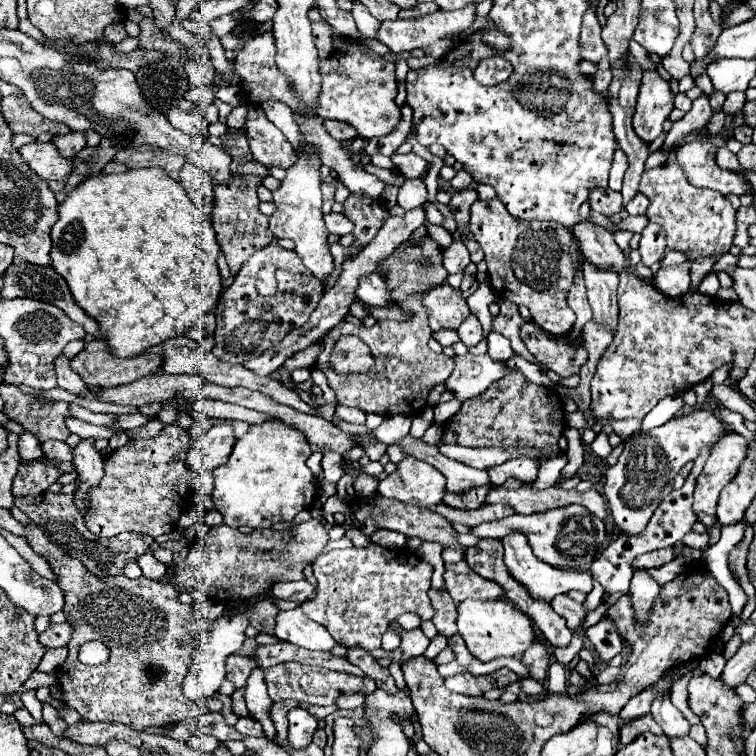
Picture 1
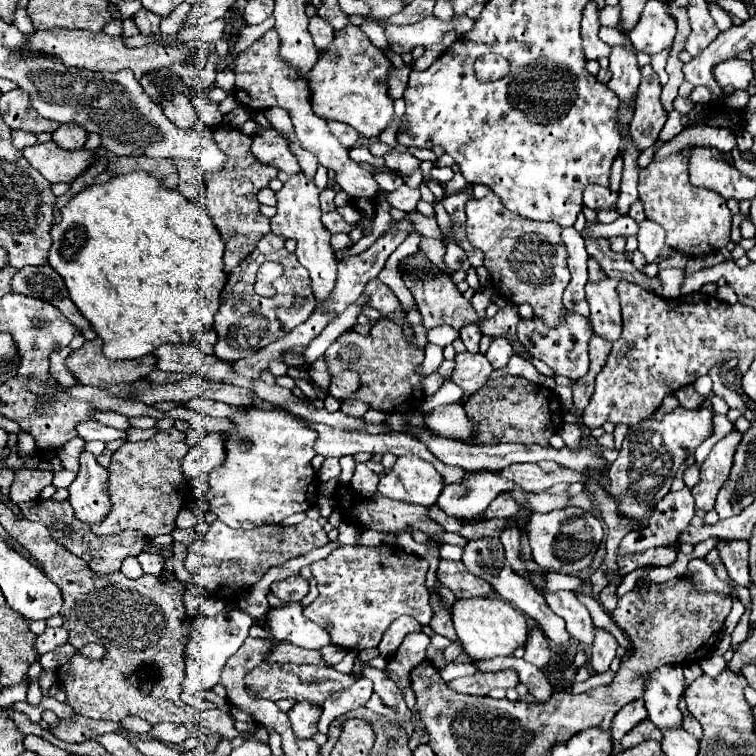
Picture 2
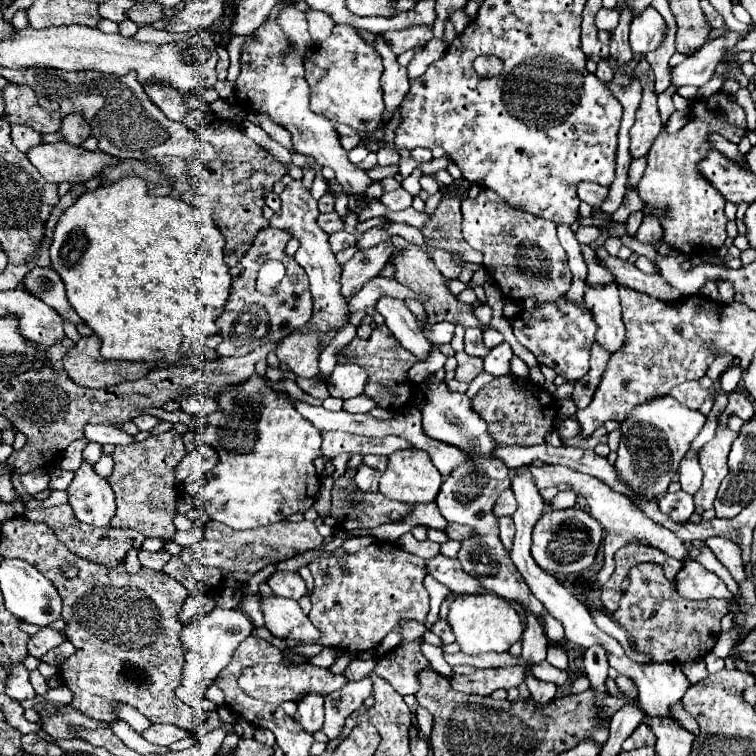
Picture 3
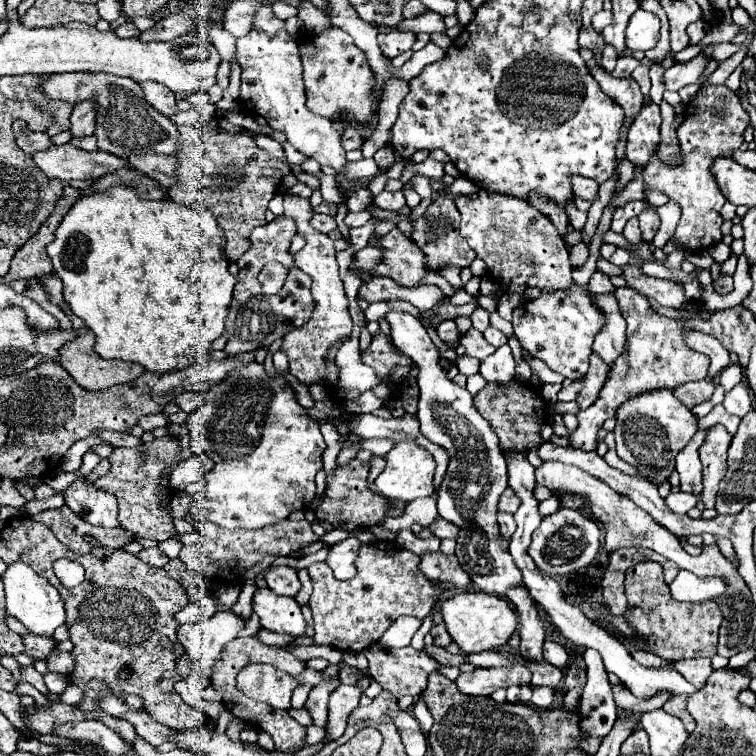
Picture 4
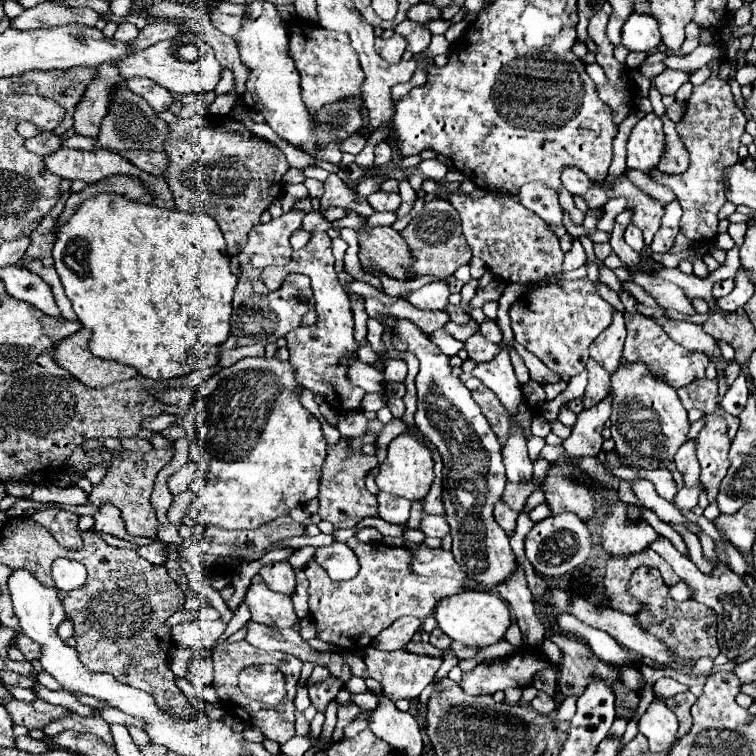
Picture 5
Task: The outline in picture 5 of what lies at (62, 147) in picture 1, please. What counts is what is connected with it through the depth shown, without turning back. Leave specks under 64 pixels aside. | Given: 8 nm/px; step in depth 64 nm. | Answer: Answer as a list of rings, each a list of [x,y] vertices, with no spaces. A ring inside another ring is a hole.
[[[102,64],[98,68],[98,76],[88,84],[82,100],[74,112],[74,130],[80,136],[98,136],[100,120],[104,112],[108,112],[108,92],[112,92],[112,84],[122,80],[118,70],[112,64]]]

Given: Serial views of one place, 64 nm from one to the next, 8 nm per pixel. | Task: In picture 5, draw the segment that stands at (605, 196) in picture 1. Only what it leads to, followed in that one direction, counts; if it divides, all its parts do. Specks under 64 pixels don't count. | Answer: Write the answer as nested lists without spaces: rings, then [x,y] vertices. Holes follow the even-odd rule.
[[[564,168],[562,180],[564,180],[564,188],[568,192],[572,192],[572,194],[584,194],[592,186],[592,180],[588,176],[584,176],[584,172],[580,172],[576,168]]]

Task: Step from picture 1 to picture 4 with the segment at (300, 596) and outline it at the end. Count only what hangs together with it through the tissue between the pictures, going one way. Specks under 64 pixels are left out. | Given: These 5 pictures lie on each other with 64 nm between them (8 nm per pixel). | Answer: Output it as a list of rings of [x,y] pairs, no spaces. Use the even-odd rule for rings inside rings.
[[[290,566],[272,568],[264,578],[268,582],[268,588],[276,594],[282,594],[282,596],[292,596],[294,598],[302,588],[296,570],[290,568]]]

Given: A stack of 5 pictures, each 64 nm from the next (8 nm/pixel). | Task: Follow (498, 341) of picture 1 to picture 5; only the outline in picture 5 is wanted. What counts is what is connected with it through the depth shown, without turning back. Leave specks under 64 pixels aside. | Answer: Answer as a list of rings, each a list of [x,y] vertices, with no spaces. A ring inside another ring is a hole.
[[[502,346],[502,350],[490,360],[490,362],[482,362],[478,364],[470,376],[476,376],[482,380],[484,386],[488,386],[492,392],[496,392],[496,396],[500,398],[500,402],[510,410],[516,412],[516,404],[520,402],[520,384],[514,376],[514,368],[510,362],[510,354],[508,354],[508,346]]]

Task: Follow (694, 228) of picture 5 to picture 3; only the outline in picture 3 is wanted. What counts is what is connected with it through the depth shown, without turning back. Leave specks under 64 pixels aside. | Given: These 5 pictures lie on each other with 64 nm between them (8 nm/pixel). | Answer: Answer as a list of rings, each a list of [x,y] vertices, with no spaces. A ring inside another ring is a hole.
[[[724,92],[712,94],[696,104],[688,124],[678,134],[661,132],[658,135],[647,155],[646,172],[638,182],[644,214],[656,216],[664,228],[664,242],[684,254],[716,252],[728,238],[728,218],[724,214],[726,200],[696,172],[696,160],[702,160],[704,152],[710,148],[706,146],[706,136],[710,132],[718,132],[736,144],[746,132],[744,110]]]

